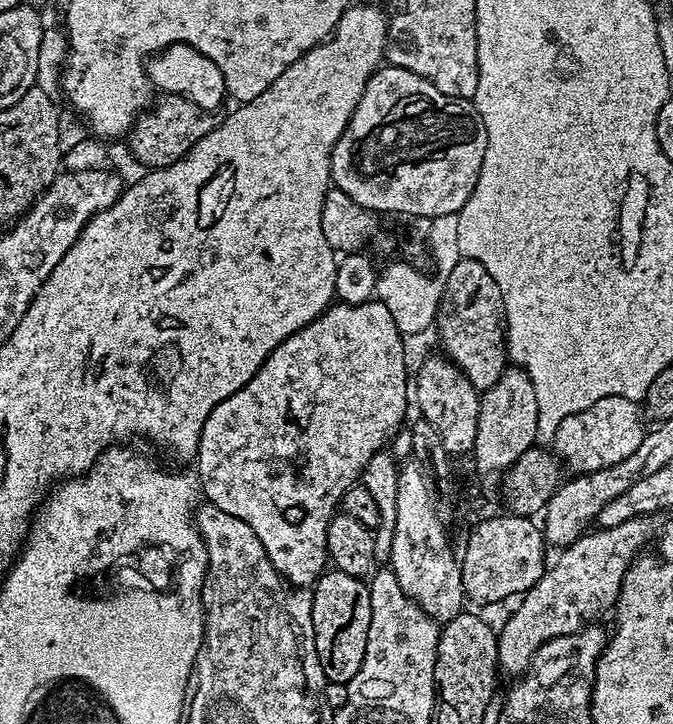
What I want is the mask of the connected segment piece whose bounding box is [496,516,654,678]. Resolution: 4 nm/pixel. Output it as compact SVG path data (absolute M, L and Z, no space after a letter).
M635 516L622 526L613 528L600 528L599 530L589 531L583 536L579 536L573 544L559 553L556 561L549 563L544 569L540 580L533 588L519 597L520 605L516 608L516 613L504 624L504 629L499 629L496 641L498 642L498 662L499 671L504 672L511 678L519 678L527 672L536 658L536 652L548 640L553 640L555 636L569 636L579 632L585 627L603 608L611 609L615 605L616 597L620 594L620 583L624 581L624 574L631 566L632 561L640 555L644 544L653 539L652 516Z

